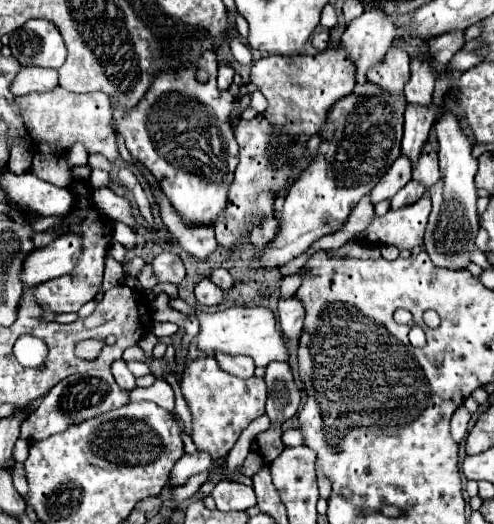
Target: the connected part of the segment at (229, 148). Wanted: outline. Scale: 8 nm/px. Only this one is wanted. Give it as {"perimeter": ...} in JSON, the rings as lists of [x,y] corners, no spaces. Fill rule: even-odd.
{"perimeter":[[[208,52],[208,54],[202,54],[202,58],[196,64],[180,70],[178,74],[156,76],[146,96],[128,114],[120,116],[120,110],[116,110],[112,102],[116,132],[124,138],[128,152],[136,160],[148,166],[148,170],[160,182],[162,192],[174,206],[176,214],[190,226],[214,226],[218,216],[224,214],[226,202],[228,202],[228,188],[232,184],[234,170],[238,166],[238,144],[230,130],[230,118],[234,114],[234,98],[230,96],[230,92],[218,92],[216,72],[218,72],[216,54]],[[198,70],[208,72],[206,84],[200,84],[196,80]]]}

